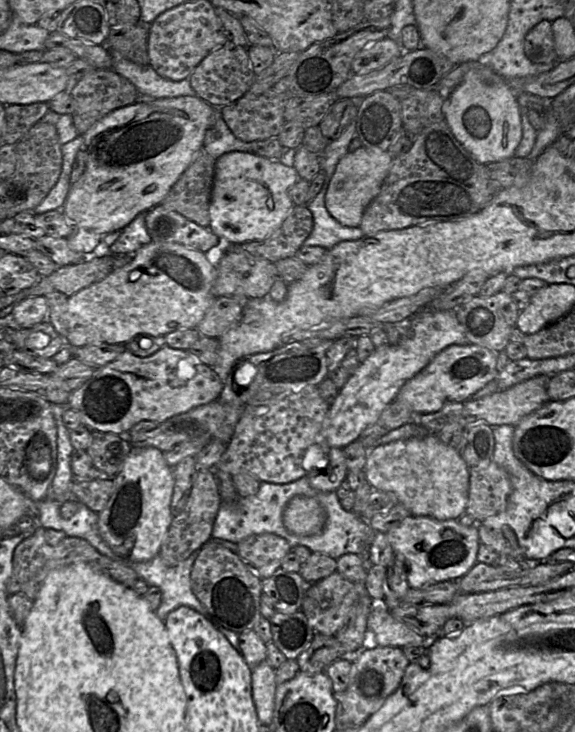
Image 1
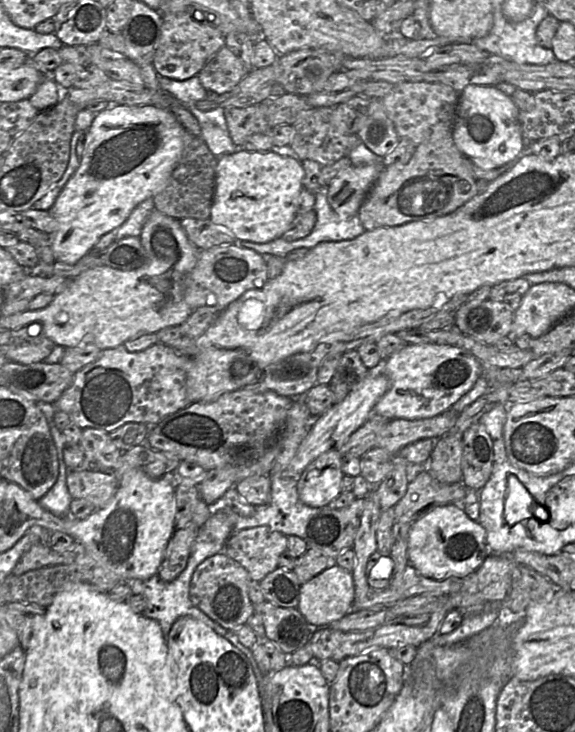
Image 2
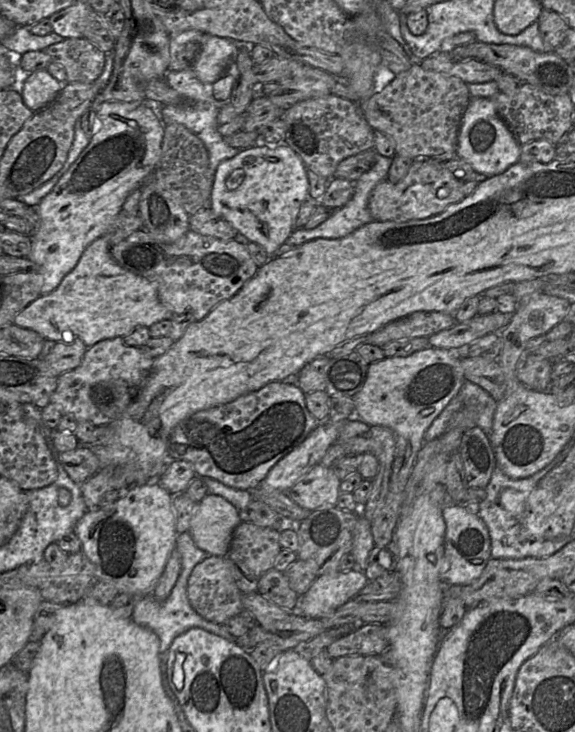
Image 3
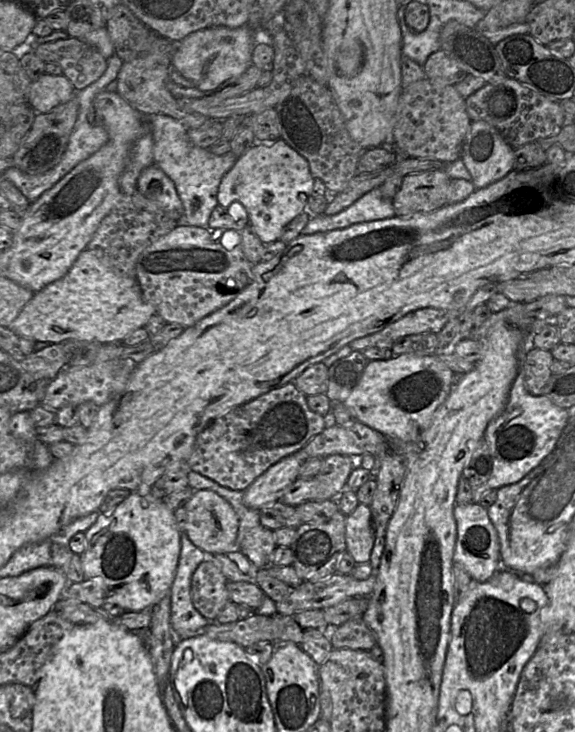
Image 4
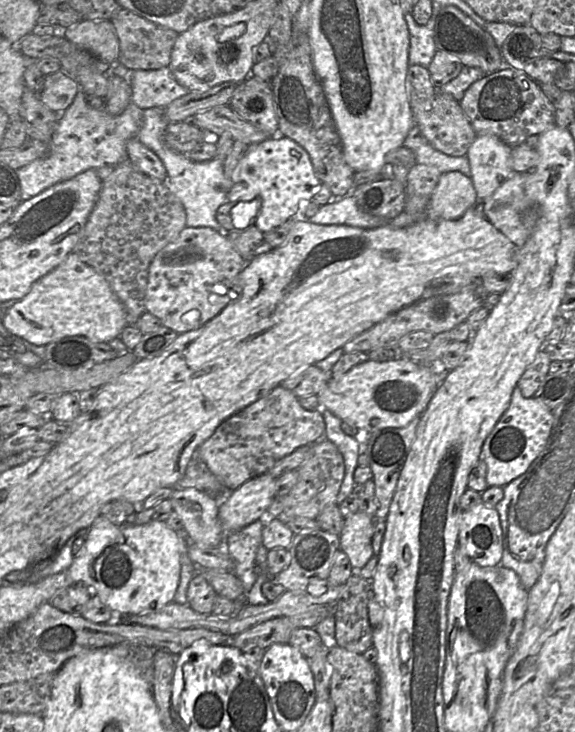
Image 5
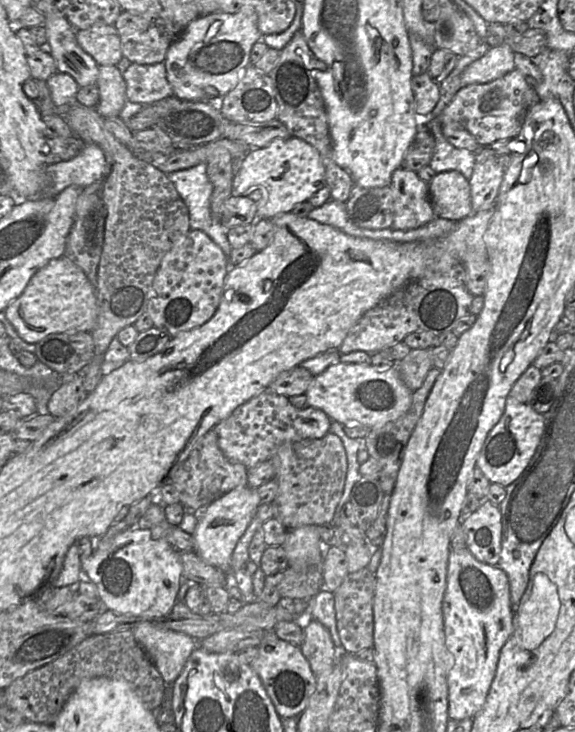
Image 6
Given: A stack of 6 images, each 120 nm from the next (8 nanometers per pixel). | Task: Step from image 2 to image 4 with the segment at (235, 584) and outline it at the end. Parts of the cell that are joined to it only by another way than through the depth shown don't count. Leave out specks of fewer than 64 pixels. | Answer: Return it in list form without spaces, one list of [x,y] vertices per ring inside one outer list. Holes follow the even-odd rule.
[[[211,559],[203,560],[192,574],[190,596],[195,609],[208,621],[214,621],[230,600],[227,579]]]

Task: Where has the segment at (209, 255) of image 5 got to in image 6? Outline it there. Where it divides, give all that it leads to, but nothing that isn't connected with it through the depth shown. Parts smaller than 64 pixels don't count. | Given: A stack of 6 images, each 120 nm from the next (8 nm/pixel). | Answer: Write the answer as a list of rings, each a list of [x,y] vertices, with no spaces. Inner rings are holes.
[[[190,229],[164,255],[153,279],[147,312],[154,326],[174,337],[206,323],[218,308],[229,268],[222,249],[203,231]]]

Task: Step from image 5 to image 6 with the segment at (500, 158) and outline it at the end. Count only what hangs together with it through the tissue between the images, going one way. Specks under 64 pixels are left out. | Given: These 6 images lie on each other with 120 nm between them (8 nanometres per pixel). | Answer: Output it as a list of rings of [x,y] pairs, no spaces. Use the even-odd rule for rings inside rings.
[[[480,147],[475,153],[473,172],[468,180],[473,212],[486,210],[494,206],[505,172],[505,168],[497,161],[497,155],[489,147]]]

